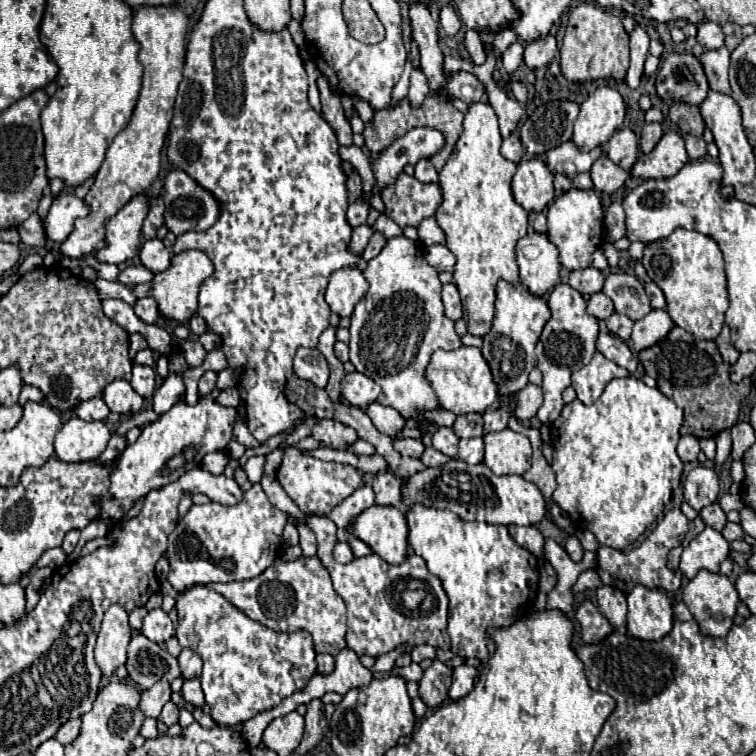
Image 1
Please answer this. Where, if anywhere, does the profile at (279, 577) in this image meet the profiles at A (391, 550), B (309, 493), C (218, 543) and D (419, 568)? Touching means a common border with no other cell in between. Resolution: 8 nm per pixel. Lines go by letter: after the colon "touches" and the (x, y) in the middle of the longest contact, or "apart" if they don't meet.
A: apart
B: apart
C: touches (247, 578)
D: touches (336, 594)

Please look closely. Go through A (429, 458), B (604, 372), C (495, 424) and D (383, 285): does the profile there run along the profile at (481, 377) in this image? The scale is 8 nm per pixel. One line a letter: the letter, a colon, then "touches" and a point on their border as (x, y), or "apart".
A: apart
B: apart
C: touches (490, 407)
D: touches (426, 372)

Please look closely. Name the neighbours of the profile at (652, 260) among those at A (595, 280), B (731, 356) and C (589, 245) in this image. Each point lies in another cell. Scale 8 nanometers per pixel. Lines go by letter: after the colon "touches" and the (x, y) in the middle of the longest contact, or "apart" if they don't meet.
A: apart
B: touches (719, 332)
C: apart

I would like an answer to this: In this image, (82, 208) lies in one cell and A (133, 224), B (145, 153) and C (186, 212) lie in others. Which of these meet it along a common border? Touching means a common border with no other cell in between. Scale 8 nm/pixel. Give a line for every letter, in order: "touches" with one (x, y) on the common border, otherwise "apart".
A: apart
B: touches (76, 219)
C: apart

